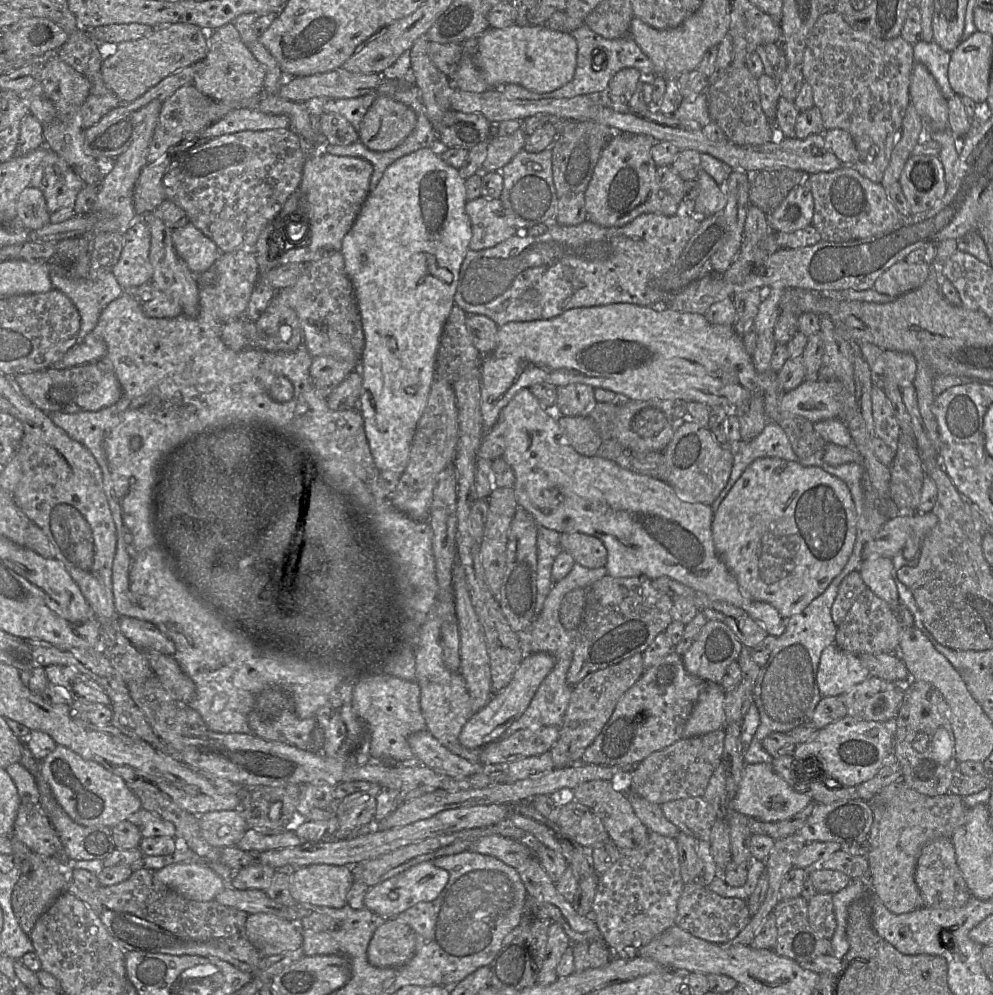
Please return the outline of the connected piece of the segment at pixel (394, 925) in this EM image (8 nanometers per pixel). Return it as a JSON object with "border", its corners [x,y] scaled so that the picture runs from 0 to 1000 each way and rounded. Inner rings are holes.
{"border":[[[391,924],[376,938],[370,953],[371,967],[378,972],[407,970],[416,961],[419,940],[409,929]]]}

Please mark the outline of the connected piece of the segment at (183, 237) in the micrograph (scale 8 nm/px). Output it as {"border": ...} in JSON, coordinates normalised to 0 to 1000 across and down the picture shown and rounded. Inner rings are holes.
{"border":[[[192,223],[173,231],[178,255],[197,277],[213,269],[224,255],[220,247]]]}

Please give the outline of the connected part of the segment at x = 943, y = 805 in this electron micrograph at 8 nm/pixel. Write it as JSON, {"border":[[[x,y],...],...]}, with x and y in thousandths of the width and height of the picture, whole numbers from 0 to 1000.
{"border":[[[908,784],[897,787],[885,796],[874,839],[875,890],[896,917],[909,919],[931,912],[921,886],[927,853],[943,842],[957,842],[972,825],[974,814],[969,800],[956,796],[934,800],[914,791]]]}

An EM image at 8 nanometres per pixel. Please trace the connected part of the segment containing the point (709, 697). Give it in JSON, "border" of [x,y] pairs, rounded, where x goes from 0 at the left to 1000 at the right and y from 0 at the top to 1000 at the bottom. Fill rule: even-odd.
{"border":[[[711,684],[689,730],[687,742],[701,741],[729,732],[730,695],[725,687]]]}

